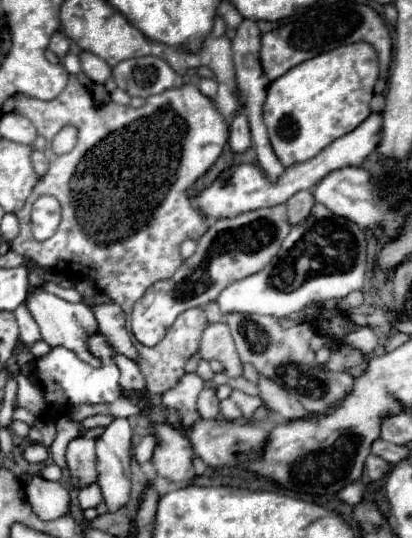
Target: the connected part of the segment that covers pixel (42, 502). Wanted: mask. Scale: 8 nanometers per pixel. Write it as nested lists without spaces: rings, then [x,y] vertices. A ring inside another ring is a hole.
[[[41,475],[31,477],[25,491],[33,511],[43,521],[57,519],[69,511],[69,491],[59,481],[45,481]]]

